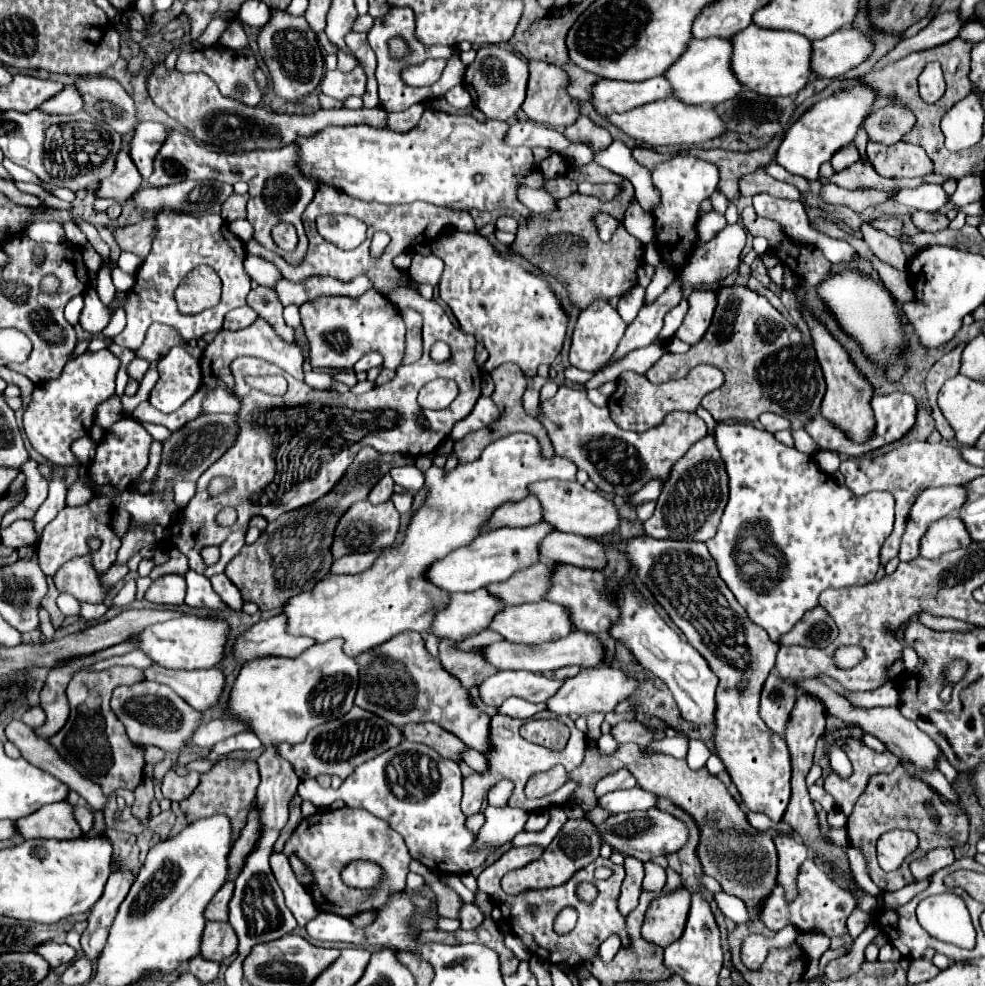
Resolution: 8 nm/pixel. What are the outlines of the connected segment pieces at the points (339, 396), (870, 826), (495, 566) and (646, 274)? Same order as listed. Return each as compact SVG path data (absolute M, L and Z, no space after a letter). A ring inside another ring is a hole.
M411 287L387 293L387 297L391 303L397 303L399 309L413 307L421 313L423 354L417 363L399 367L393 381L385 383L383 387L375 387L369 393L353 395L351 391L319 391L303 381L295 381L279 367L257 357L239 357L231 363L231 373L237 383L237 399L241 401L241 435L237 437L237 443L199 477L197 493L183 509L183 519L171 527L169 537L169 545L179 547L179 551L187 555L191 569L205 577L223 573L227 563L243 547L251 517L261 515L267 523L271 523L287 511L307 507L325 497L343 479L347 467L353 463L361 447L371 445L379 453L425 455L449 437L457 421L465 419L473 411L477 399L481 397L481 371L475 363L477 341L473 335L457 329L435 301L423 299L421 293L413 291ZM435 341L449 343L453 353L449 361L435 363L429 357L429 349ZM249 375L283 375L289 383L289 389L285 395L267 395L247 385L245 377ZM437 377L451 377L459 385L459 395L443 411L423 409L417 403L417 393L425 383ZM219 475L231 477L235 487L225 495L211 497L207 493L207 485ZM227 505L237 511L237 521L231 527L221 527L215 517ZM209 545L217 545L221 549L221 557L215 565L205 565L201 557L201 549Z
M897 765L891 773L877 773L869 779L869 785L857 799L857 805L853 807L851 817L847 819L847 831L849 831L849 841L853 847L859 847L865 851L865 857L869 857L869 875L875 881L877 887L883 891L897 891L905 885L915 883L915 877L909 871L909 861L911 857L891 873L885 873L877 865L877 853L875 845L877 839L891 829L911 829L919 837L919 849L911 855L925 857L931 849L937 847L961 847L967 843L969 835L969 821L967 815L953 803L949 803L943 795L933 791L925 781L911 777L903 765Z
M535 523L529 527L499 527L489 533L483 533L477 537L469 547L461 547L453 553L449 553L445 559L439 559L429 569L429 581L437 587L455 593L455 591L475 591L481 587L487 587L491 583L507 581L513 573L523 571L531 565L535 565L541 559L539 543L549 535L555 527L549 523Z
M643 263L643 265L637 269L639 285L641 285L641 287L647 287L647 285L649 285L649 281L651 281L651 277L653 277L653 273L655 273L655 267L653 267L653 265Z

